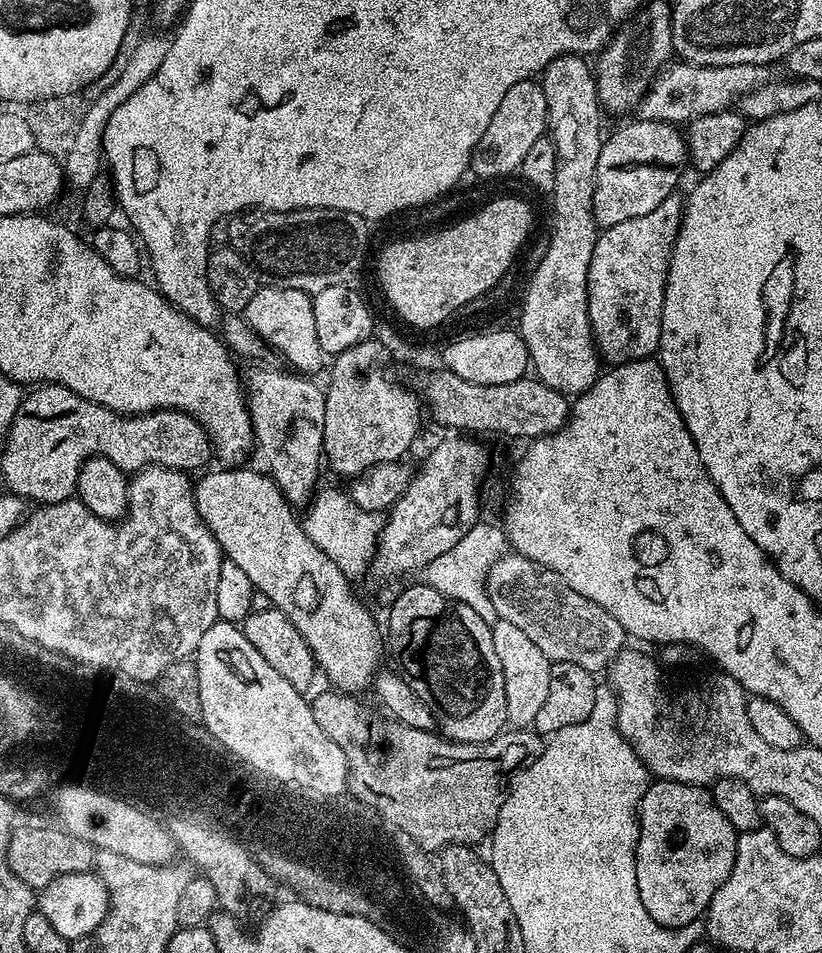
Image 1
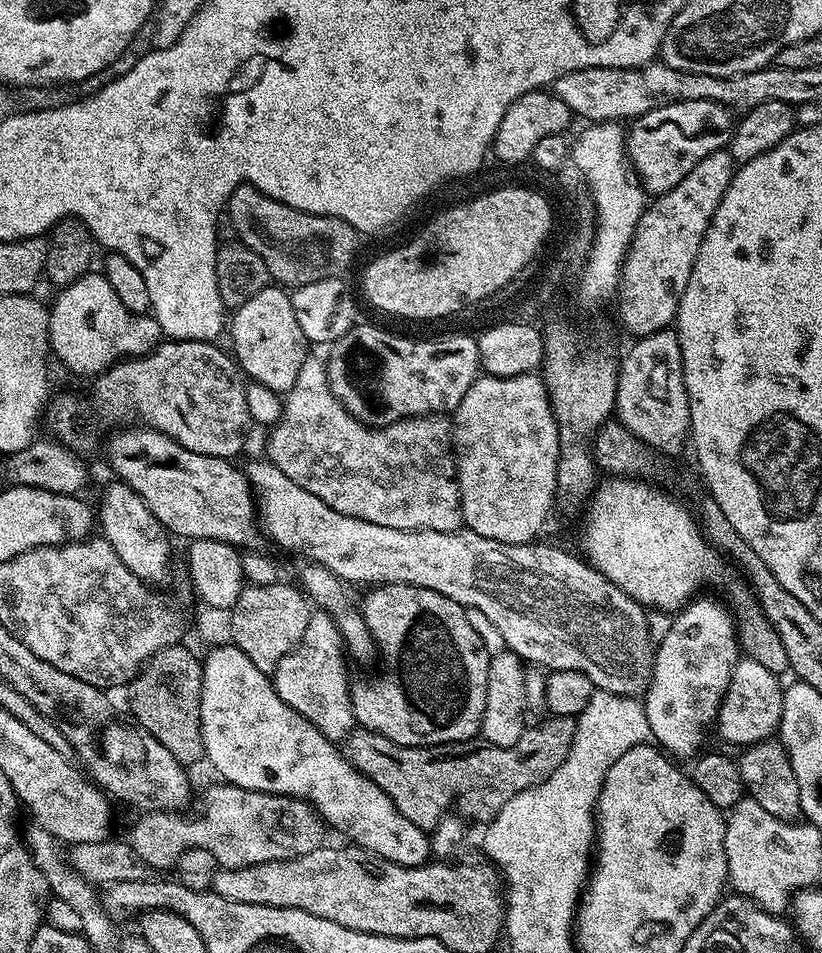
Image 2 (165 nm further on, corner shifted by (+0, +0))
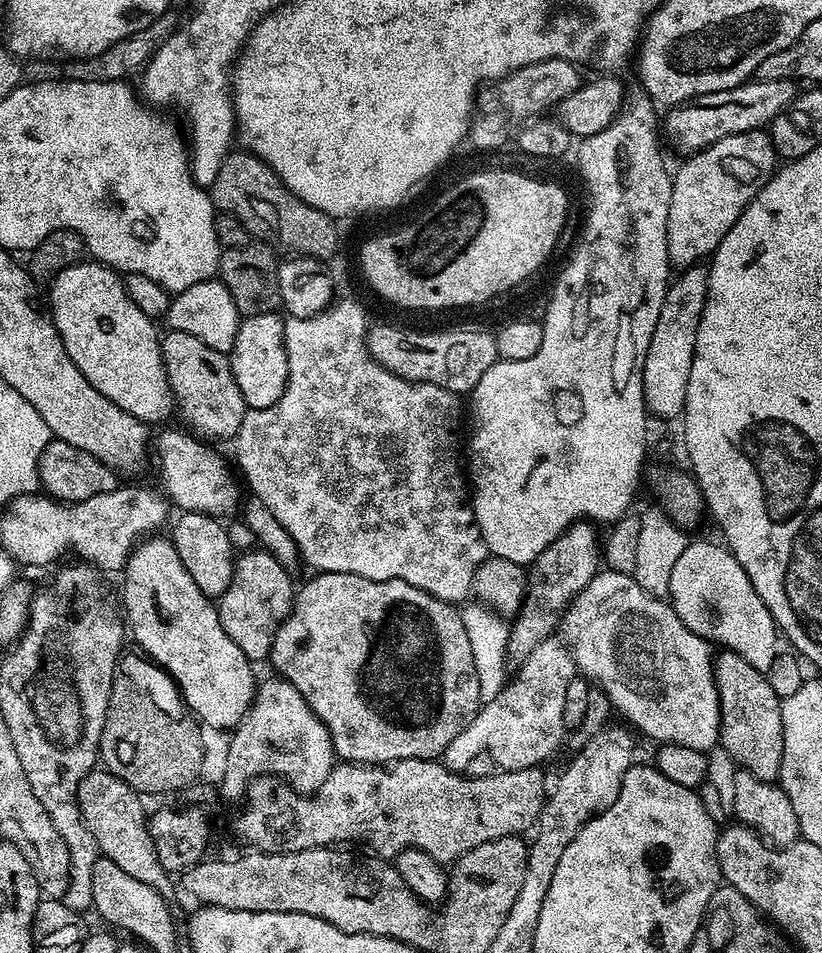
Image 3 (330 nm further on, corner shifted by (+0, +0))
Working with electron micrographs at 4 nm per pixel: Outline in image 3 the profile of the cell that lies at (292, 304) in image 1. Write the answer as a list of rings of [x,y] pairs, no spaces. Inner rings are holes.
[[[279,311],[243,317],[234,338],[230,353],[234,382],[242,390],[242,398],[249,409],[269,408],[282,398],[286,390],[286,342],[284,341],[285,317]]]

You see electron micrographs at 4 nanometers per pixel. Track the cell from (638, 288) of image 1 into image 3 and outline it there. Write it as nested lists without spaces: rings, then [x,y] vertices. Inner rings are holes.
[[[767,131],[743,132],[722,138],[701,152],[693,152],[680,169],[675,169],[670,194],[670,214],[666,218],[668,227],[668,262],[673,269],[683,270],[701,263],[703,258],[711,257],[722,238],[732,229],[734,222],[746,210],[746,206],[778,167],[776,147]]]

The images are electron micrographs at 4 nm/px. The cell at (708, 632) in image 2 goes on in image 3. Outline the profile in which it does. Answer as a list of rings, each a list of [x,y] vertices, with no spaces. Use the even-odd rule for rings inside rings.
[[[695,539],[688,543],[671,571],[667,599],[694,634],[746,658],[754,670],[771,673],[782,644],[776,623],[758,590],[754,590],[754,582],[723,543]]]

